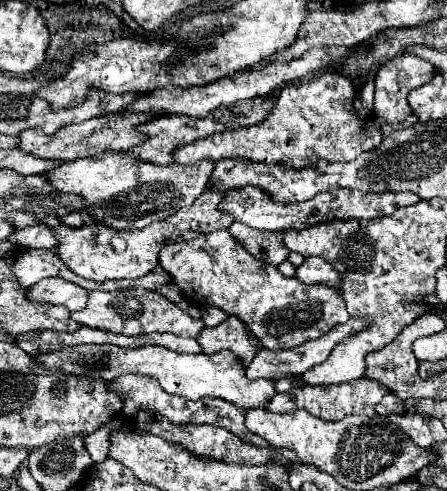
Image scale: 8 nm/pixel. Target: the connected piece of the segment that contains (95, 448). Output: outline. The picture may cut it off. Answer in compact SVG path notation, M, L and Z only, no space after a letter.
M120 417L118 419L112 419L108 425L100 427L94 435L90 435L90 437L84 439L86 441L84 447L90 453L90 457L92 457L94 463L102 463L108 457L108 427L116 427L120 423L122 423Z

